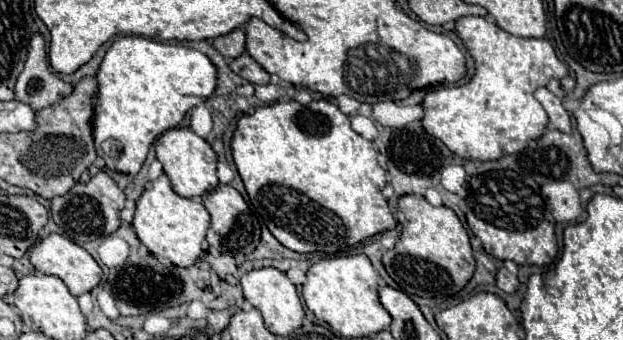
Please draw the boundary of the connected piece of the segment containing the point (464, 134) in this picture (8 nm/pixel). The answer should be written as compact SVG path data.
M462 16L454 32L474 58L476 70L468 84L436 88L424 96L424 130L456 156L472 162L522 152L526 142L538 138L548 124L548 114L534 100L534 90L546 86L550 78L564 78L568 74L566 64L556 58L548 40L512 36L488 18Z

